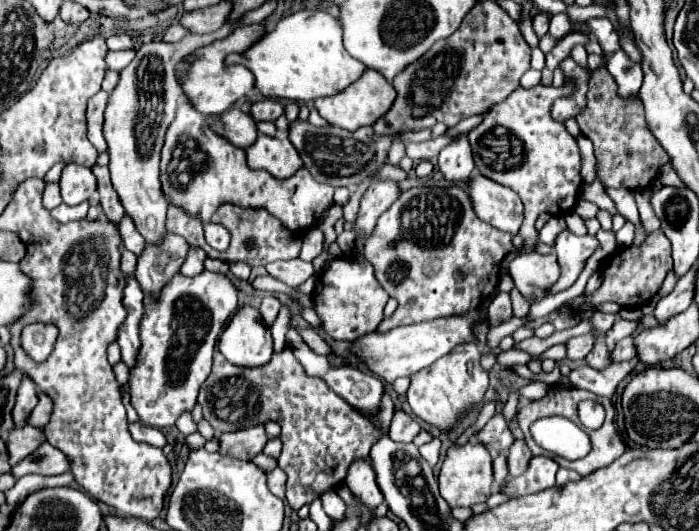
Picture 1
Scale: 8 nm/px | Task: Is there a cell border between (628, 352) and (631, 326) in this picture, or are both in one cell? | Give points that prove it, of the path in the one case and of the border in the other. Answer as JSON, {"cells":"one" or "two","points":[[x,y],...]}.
{"cells":"two","points":[[610,354],[615,350],[618,340],[624,339],[626,336],[634,335]]}

